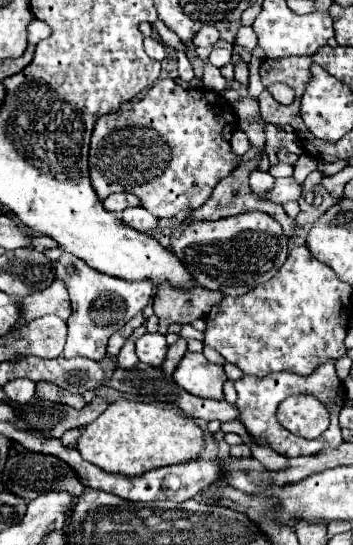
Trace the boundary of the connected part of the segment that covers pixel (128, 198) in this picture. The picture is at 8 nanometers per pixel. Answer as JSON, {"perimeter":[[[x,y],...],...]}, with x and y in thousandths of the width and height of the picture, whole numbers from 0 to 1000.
{"perimeter":[[[312,356],[289,374],[306,389],[346,389],[363,378],[397,378],[397,367],[380,356]]]}

